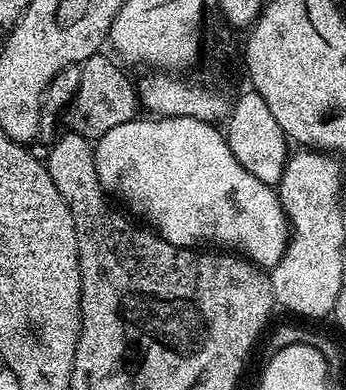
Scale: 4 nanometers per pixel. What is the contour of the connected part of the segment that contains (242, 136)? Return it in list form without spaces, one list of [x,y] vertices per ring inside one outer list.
[[[246,90],[239,100],[233,101],[230,115],[224,124],[224,135],[232,154],[236,154],[236,162],[240,162],[240,166],[244,166],[252,178],[258,178],[260,182],[271,186],[276,186],[282,180],[288,159],[288,137],[284,130],[280,130],[280,122],[272,118],[268,102],[264,102],[258,92]]]

